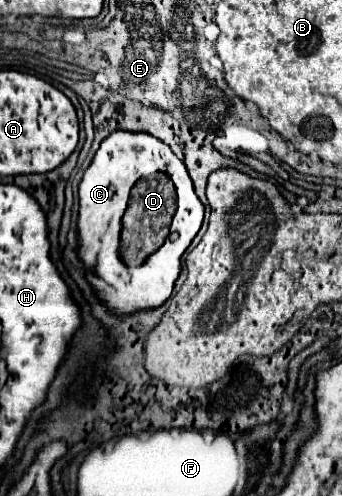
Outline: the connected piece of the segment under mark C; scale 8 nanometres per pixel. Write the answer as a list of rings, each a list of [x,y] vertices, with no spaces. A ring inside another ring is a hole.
[[[123,132],[109,134],[89,168],[83,172],[79,182],[79,216],[77,216],[77,256],[85,268],[85,278],[91,284],[99,302],[117,318],[125,318],[143,310],[153,310],[165,304],[173,292],[173,286],[181,274],[181,256],[193,242],[195,234],[203,224],[205,206],[193,190],[193,182],[185,164],[173,154],[173,150],[145,132]],[[149,172],[165,172],[173,176],[177,184],[179,206],[173,216],[171,232],[177,232],[177,240],[165,240],[165,244],[145,260],[145,264],[121,264],[117,256],[121,236],[121,212],[129,200],[129,188]]]

